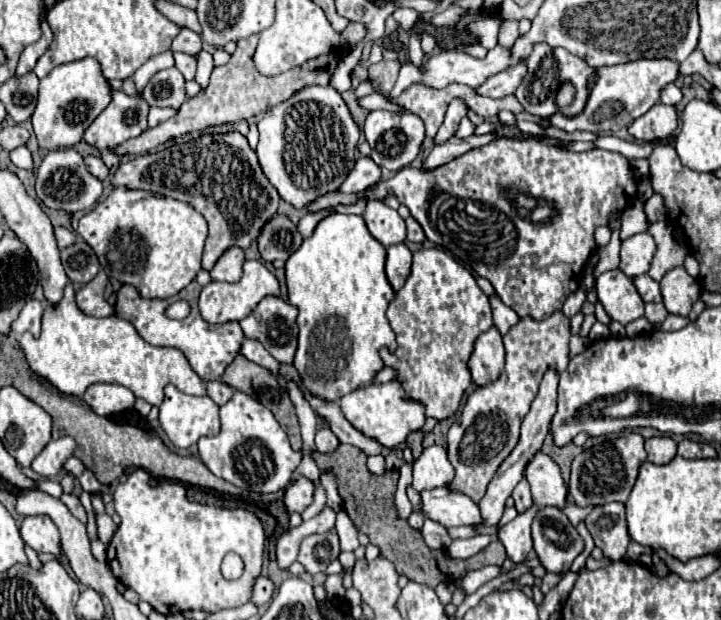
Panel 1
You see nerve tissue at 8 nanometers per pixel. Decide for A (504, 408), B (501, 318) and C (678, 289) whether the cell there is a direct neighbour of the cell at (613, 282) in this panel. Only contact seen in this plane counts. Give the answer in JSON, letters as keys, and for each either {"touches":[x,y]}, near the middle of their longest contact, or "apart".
{"A":"apart","B":"apart","C":"apart"}

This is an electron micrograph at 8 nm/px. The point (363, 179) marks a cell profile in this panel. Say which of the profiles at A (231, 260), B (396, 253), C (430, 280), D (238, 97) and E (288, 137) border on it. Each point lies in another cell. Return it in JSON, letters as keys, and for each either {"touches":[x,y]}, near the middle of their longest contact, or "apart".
{"A":"apart","B":"apart","C":"apart","D":"apart","E":{"touches":[348,173]}}

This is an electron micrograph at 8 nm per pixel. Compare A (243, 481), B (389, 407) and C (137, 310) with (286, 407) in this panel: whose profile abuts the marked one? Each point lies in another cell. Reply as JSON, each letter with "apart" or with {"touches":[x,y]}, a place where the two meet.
{"A":{"touches":[272,415]},"B":"apart","C":{"touches":[228,365]}}

